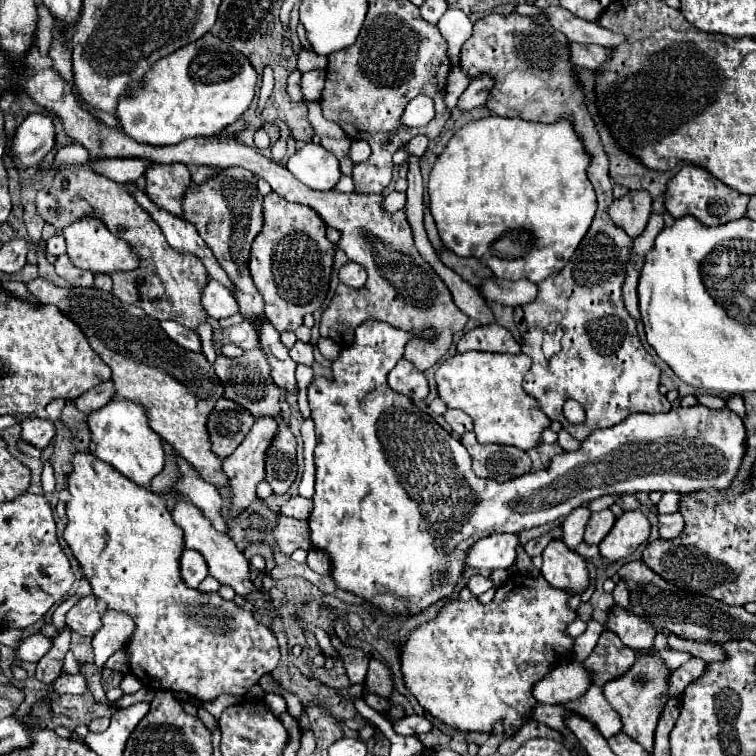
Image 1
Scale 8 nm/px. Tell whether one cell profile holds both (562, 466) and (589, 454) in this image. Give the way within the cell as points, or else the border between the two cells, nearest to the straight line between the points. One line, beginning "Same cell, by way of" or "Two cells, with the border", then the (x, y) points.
Same cell, by way of (575, 458)

